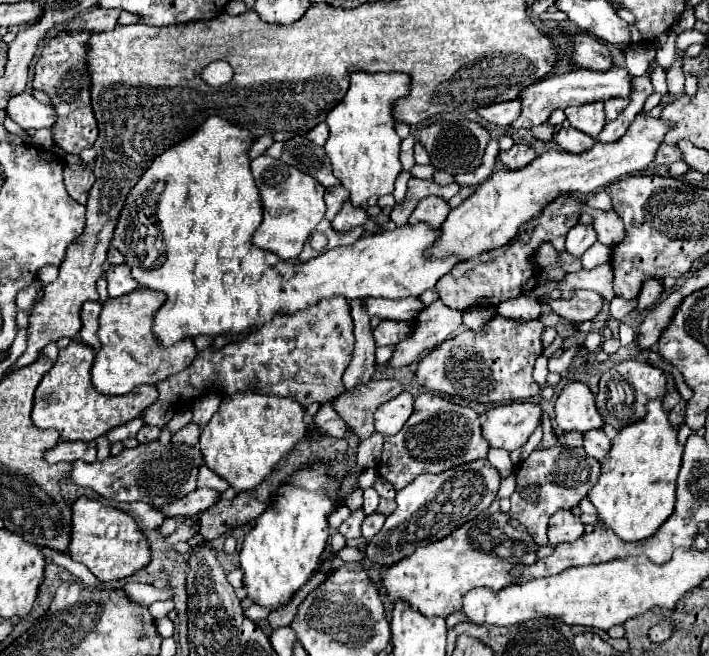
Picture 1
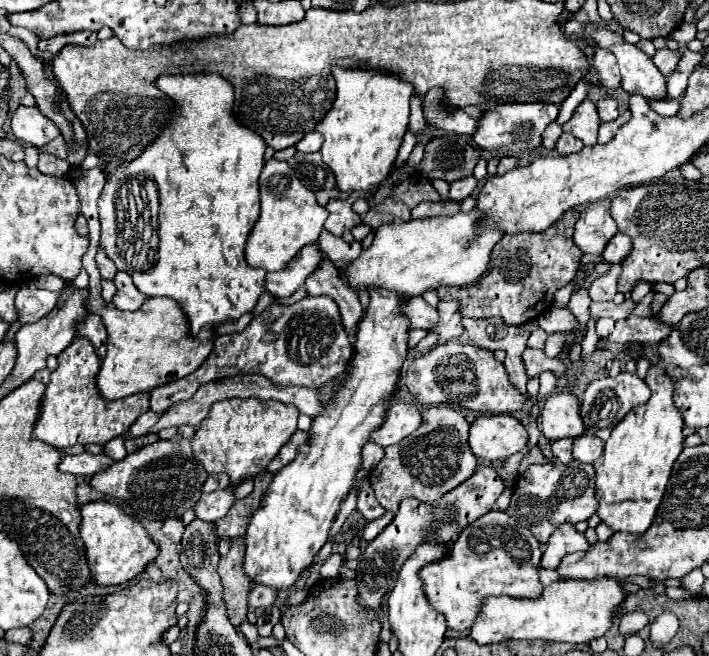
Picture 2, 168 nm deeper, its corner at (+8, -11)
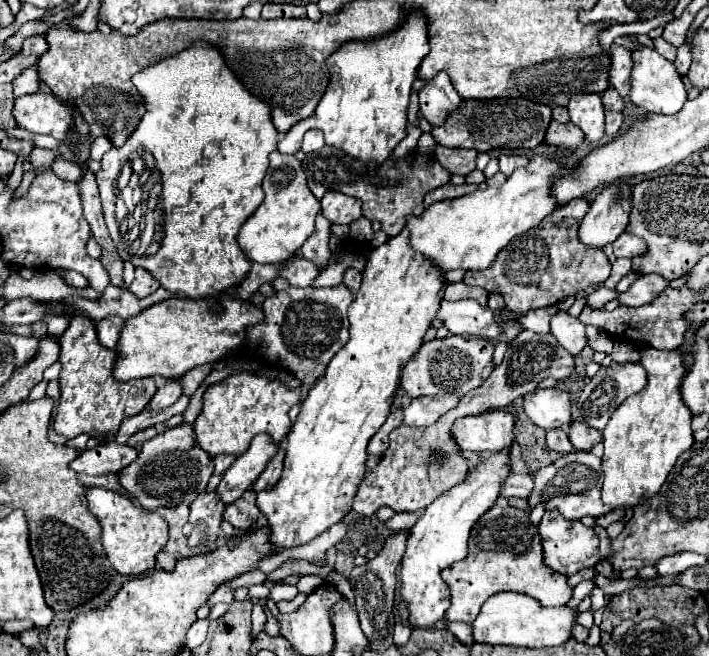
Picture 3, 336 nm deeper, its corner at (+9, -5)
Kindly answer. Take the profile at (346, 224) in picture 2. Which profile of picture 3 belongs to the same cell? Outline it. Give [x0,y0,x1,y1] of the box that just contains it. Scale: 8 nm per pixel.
[321,191,361,225]

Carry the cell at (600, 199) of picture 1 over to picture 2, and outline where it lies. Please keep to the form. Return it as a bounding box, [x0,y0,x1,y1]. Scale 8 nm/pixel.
[574,199,618,257]

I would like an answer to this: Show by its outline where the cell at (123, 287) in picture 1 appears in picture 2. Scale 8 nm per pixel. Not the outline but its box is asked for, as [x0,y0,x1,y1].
[114,273,148,311]

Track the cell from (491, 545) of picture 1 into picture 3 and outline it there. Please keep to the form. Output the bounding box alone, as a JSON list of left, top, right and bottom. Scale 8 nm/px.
[441,505,571,623]

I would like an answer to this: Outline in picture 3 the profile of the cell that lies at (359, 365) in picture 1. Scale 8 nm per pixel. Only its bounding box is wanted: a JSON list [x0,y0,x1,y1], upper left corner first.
[301,213,331,269]

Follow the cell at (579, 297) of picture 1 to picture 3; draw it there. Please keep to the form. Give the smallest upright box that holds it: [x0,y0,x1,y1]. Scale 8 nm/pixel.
[617,275,669,307]

